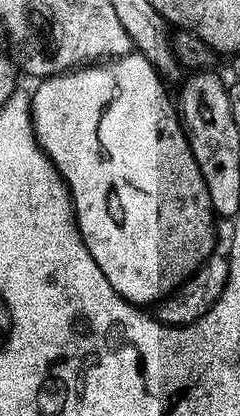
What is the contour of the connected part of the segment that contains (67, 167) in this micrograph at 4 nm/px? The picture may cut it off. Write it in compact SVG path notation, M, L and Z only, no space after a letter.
M134 50L128 56L65 70L37 84L36 93L30 96L32 128L40 149L51 158L72 195L76 225L90 258L98 262L98 270L106 274L106 282L123 300L137 306L155 305L172 295L206 257L213 255L216 244L206 182L184 136L177 105L164 89L165 81L156 67Z

